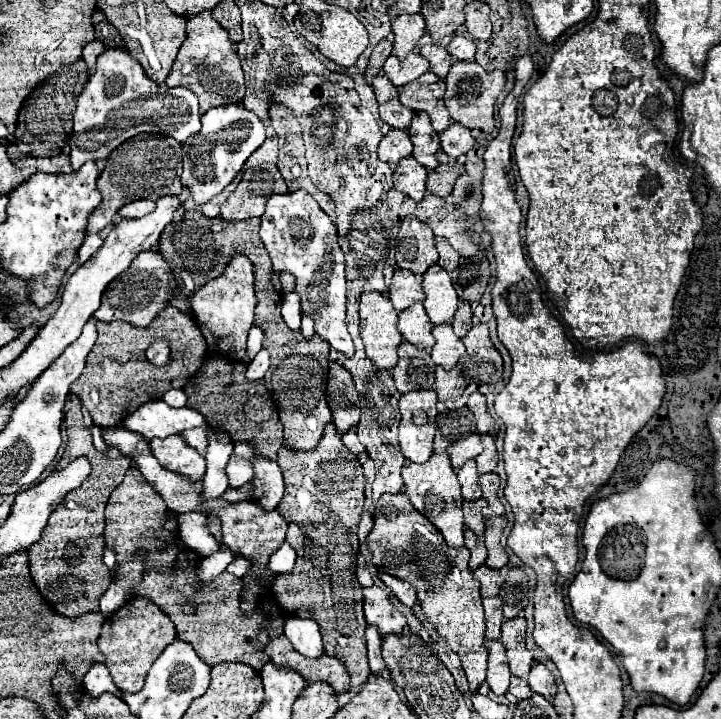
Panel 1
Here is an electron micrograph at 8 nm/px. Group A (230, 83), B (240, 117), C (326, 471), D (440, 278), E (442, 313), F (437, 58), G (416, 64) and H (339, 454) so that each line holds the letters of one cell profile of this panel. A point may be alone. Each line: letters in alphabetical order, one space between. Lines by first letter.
A
B
C H
D E
F
G

